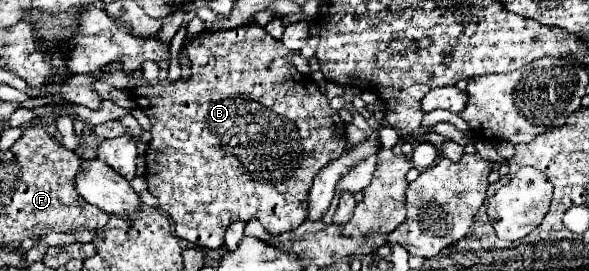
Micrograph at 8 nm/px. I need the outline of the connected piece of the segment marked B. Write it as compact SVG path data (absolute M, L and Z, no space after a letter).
M256 24L240 26L240 28L236 28L236 30L224 30L224 32L204 32L204 34L198 34L198 36L194 36L194 38L192 38L189 42L184 43L184 47L180 51L178 57L179 60L181 58L182 51L186 51L188 56L190 56L190 70L192 73L192 78L190 78L190 80L176 80L176 82L150 82L150 84L146 84L146 86L138 86L138 88L134 88L134 90L132 90L132 96L134 96L134 100L138 102L140 110L142 110L142 112L144 112L144 114L152 120L152 124L154 124L154 128L152 128L152 142L150 142L150 146L148 146L148 156L146 156L146 164L148 164L148 172L146 172L148 190L150 190L150 194L152 194L152 196L156 196L160 210L162 210L164 214L168 214L168 216L170 216L170 220L174 222L174 232L176 232L176 236L178 236L178 238L182 238L182 240L186 240L186 242L192 242L192 244L196 244L196 246L200 246L200 248L220 248L220 246L224 244L224 232L226 232L226 228L228 228L232 222L236 222L236 220L240 220L240 222L248 222L248 220L256 218L256 220L260 220L260 222L262 222L262 226L264 226L270 234L282 234L282 232L288 232L288 230L296 230L296 226L300 226L300 224L306 220L306 218L304 218L304 214L308 214L308 190L310 190L310 186L312 186L314 176L318 174L318 170L320 170L322 166L326 166L328 162L332 162L334 158L340 158L340 156L344 154L344 148L346 148L346 138L344 138L344 134L346 134L346 124L340 120L338 112L330 108L330 100L328 100L328 98L320 92L320 88L318 88L312 80L310 80L310 76L300 74L294 66L290 66L290 64L286 62L286 54L288 54L288 50L284 50L284 46L280 46L280 42L278 42L278 40L274 40L272 36L268 36L268 34L266 34L266 30L264 30L264 28L260 28L260 26L256 26Z

